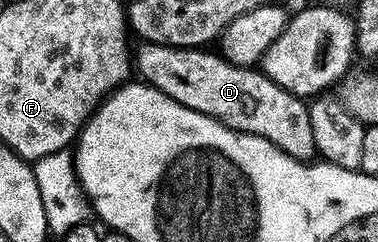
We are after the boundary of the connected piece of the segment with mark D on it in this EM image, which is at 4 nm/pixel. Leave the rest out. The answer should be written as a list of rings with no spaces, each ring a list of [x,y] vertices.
[[[141,42],[140,48],[134,51],[134,67],[139,78],[149,87],[156,87],[164,91],[174,101],[178,101],[186,109],[194,109],[198,113],[208,115],[235,131],[250,133],[258,137],[266,137],[280,151],[301,161],[312,161],[317,158],[318,152],[314,141],[314,132],[311,125],[309,104],[299,99],[294,93],[282,89],[270,77],[264,75],[263,70],[255,66],[236,67],[224,59],[223,55],[212,49],[197,49],[195,47],[167,47],[157,43]]]

